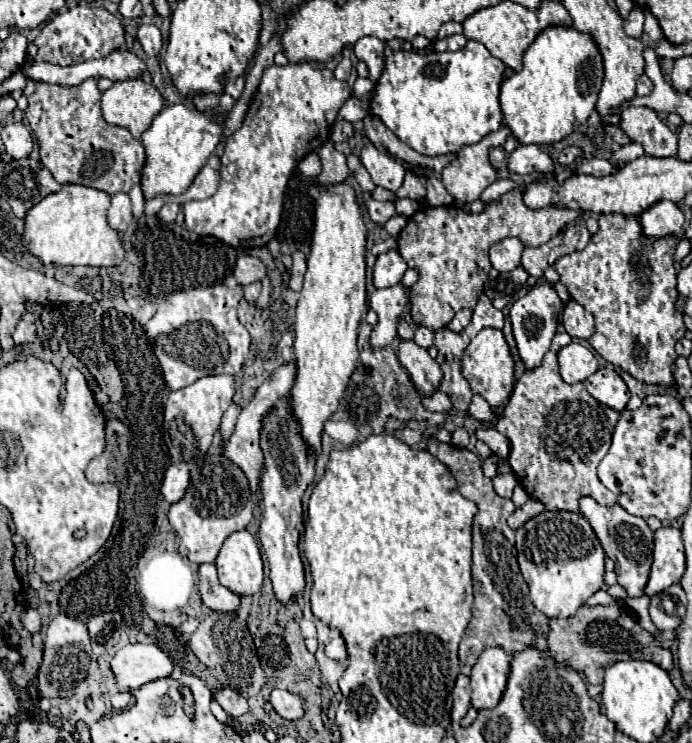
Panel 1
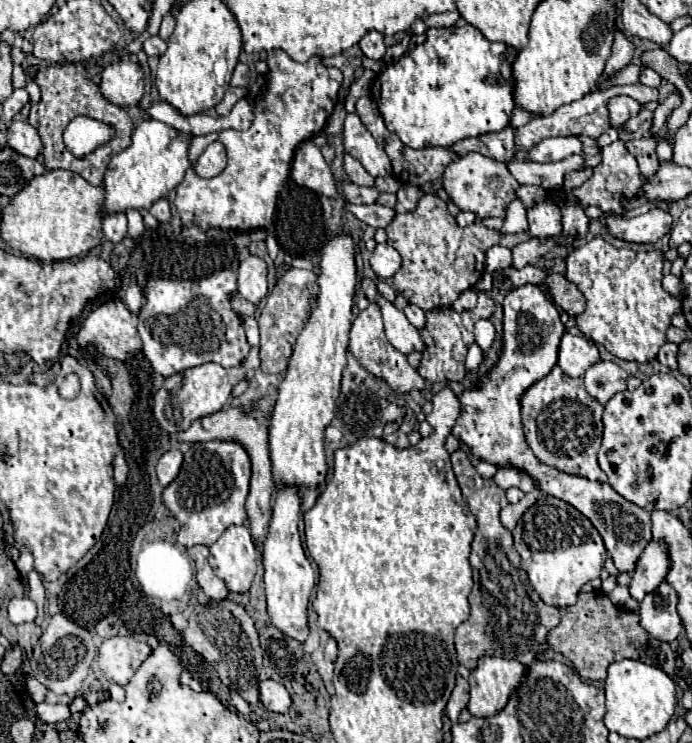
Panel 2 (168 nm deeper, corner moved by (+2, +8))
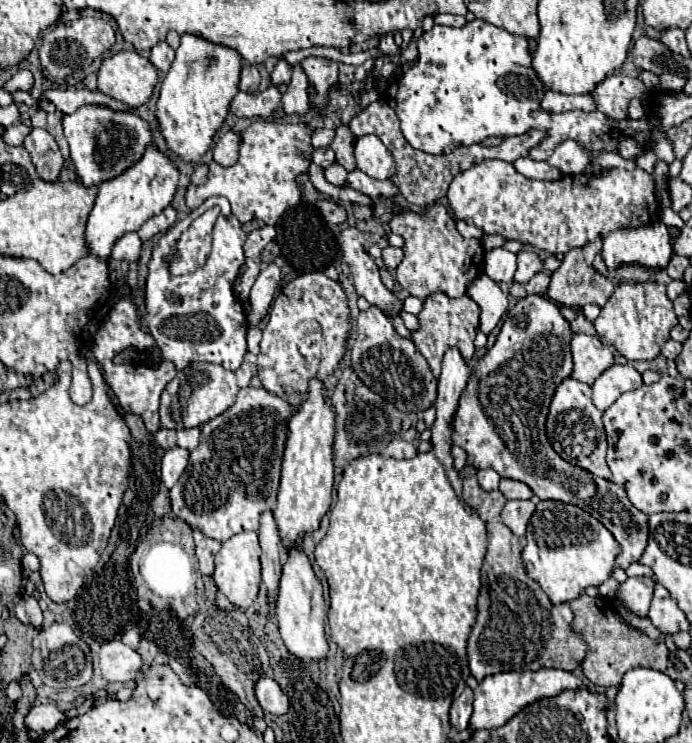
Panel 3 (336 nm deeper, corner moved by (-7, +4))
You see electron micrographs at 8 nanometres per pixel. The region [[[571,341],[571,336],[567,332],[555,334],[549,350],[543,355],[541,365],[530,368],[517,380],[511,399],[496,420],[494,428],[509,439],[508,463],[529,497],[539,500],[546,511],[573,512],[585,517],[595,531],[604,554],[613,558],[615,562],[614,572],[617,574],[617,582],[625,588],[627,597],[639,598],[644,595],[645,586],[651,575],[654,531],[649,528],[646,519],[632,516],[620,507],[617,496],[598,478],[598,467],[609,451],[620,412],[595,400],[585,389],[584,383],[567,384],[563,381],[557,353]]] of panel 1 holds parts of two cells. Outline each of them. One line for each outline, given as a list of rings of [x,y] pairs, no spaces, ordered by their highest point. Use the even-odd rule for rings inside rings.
[[[567,332],[555,334],[549,350],[543,355],[541,365],[530,368],[517,380],[511,399],[505,405],[499,419],[496,420],[494,428],[509,439],[508,463],[529,497],[539,500],[546,511],[580,514],[580,500],[585,496],[590,496],[597,504],[609,508],[616,506],[619,502],[617,496],[599,480],[598,467],[609,451],[620,412],[595,400],[585,389],[584,383],[567,384],[563,381],[560,376],[557,353],[571,341],[571,336]]]
[[[590,496],[581,498],[579,512],[580,516],[590,522],[604,554],[613,558],[617,582],[625,588],[627,597],[639,598],[643,596],[651,575],[654,547],[654,531],[649,528],[646,519],[632,516],[623,507],[620,507],[619,503],[612,508],[597,504]]]

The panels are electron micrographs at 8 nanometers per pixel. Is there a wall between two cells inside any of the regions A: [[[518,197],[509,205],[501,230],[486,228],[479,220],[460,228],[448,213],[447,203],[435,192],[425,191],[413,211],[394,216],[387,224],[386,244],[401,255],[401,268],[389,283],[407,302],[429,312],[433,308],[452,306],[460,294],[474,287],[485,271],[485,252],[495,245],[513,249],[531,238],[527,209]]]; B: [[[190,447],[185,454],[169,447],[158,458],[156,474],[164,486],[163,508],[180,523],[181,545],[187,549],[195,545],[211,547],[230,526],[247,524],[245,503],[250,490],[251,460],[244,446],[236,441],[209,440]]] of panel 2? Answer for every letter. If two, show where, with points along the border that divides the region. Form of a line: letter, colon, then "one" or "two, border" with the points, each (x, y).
A: two, border (500, 230), (502, 234), (527, 232)
B: two, border (184, 454), (175, 477), (164, 486)

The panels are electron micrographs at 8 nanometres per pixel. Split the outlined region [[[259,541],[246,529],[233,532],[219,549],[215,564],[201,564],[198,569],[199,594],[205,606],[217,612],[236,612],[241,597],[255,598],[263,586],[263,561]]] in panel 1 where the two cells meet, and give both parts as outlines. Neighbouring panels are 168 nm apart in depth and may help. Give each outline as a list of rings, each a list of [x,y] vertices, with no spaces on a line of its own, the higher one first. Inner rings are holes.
[[[246,529],[233,532],[219,549],[215,562],[219,583],[240,597],[255,598],[263,586],[259,541]]]
[[[201,564],[198,569],[198,589],[203,604],[212,611],[236,612],[241,604],[241,597],[219,583],[215,564]]]

